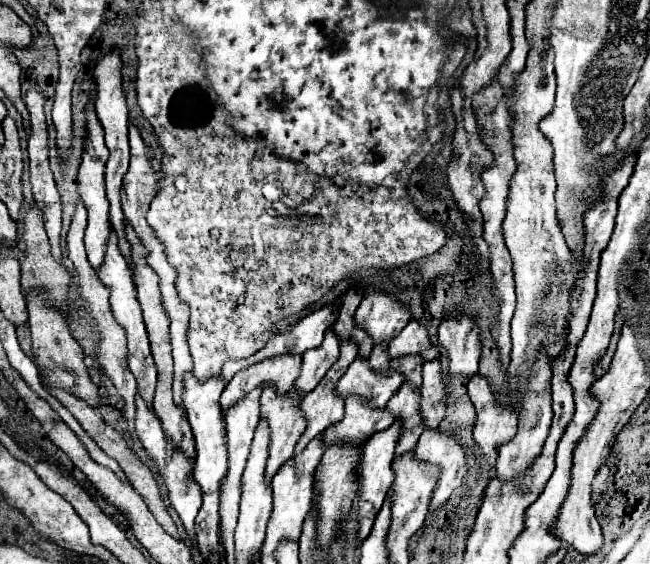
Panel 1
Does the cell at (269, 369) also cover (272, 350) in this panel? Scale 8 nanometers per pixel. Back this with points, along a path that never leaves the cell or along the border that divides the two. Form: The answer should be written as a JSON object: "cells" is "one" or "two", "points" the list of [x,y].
{"cells":"two","points":[[231,380],[238,372],[247,370],[250,366],[255,366],[260,362],[264,362],[264,360],[278,359],[278,356],[285,355],[302,357]]}

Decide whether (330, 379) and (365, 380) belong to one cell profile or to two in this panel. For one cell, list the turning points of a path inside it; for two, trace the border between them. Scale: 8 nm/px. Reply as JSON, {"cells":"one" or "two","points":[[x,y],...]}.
{"cells":"two","points":[[344,402],[340,402],[335,397],[335,385],[346,373],[350,364],[358,358]]}

